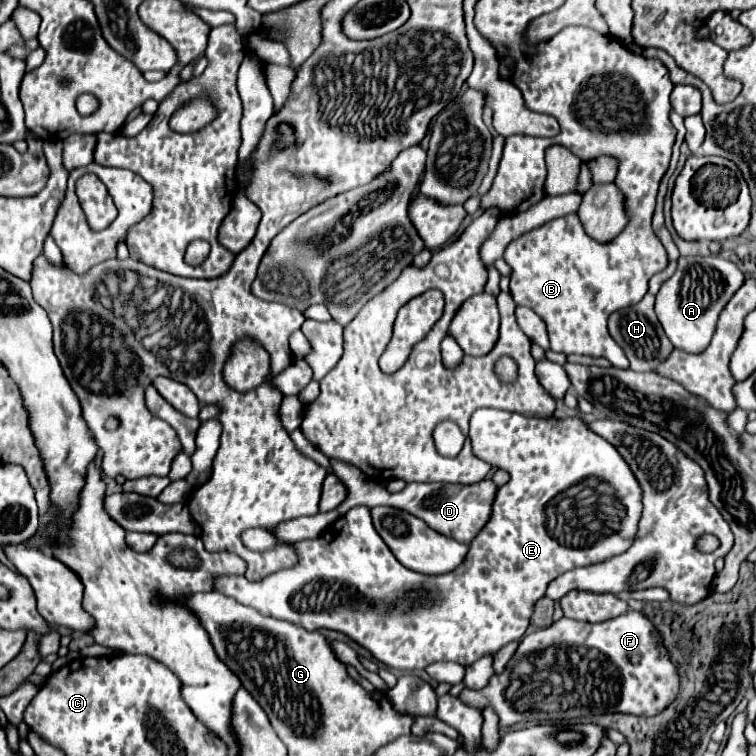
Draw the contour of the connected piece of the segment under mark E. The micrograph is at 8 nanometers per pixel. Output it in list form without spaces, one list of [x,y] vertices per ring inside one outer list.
[[[477,409],[473,413],[473,417],[471,417],[469,437],[471,437],[471,445],[473,445],[473,455],[475,457],[483,459],[485,463],[489,463],[493,467],[505,469],[511,477],[509,477],[509,481],[503,487],[497,489],[497,495],[495,495],[495,501],[493,501],[493,509],[491,509],[491,517],[489,517],[487,525],[469,543],[469,553],[467,553],[465,561],[453,573],[429,577],[429,575],[421,575],[421,573],[415,573],[415,571],[403,567],[393,557],[393,553],[383,543],[383,539],[377,535],[377,531],[373,529],[370,508],[353,507],[343,517],[339,517],[335,523],[331,523],[317,539],[293,543],[293,549],[295,549],[299,561],[291,569],[283,569],[283,571],[271,573],[263,581],[249,581],[245,575],[215,575],[213,577],[213,591],[225,593],[227,597],[233,597],[233,599],[237,599],[243,605],[255,607],[263,615],[271,615],[275,619],[285,619],[285,621],[297,623],[297,625],[305,627],[307,631],[333,629],[333,631],[345,633],[347,637],[357,641],[361,647],[365,647],[377,661],[385,663],[391,669],[403,669],[403,671],[425,669],[427,665],[437,663],[437,661],[457,661],[459,665],[467,667],[467,665],[473,665],[477,659],[485,657],[485,655],[497,653],[503,645],[521,639],[525,629],[529,627],[529,617],[533,613],[533,605],[545,595],[545,589],[547,589],[549,581],[553,581],[557,575],[563,575],[569,569],[601,563],[601,561],[605,561],[605,559],[609,559],[613,555],[623,553],[625,549],[629,549],[633,545],[635,533],[637,533],[637,521],[641,517],[641,495],[643,495],[643,491],[641,491],[641,485],[635,479],[631,467],[621,457],[621,453],[609,441],[605,441],[603,437],[595,435],[593,431],[589,431],[589,427],[585,427],[585,423],[581,419],[559,419],[559,421],[557,419],[531,419],[531,417],[525,417],[525,415],[519,415],[519,413],[511,413],[511,411]]]

